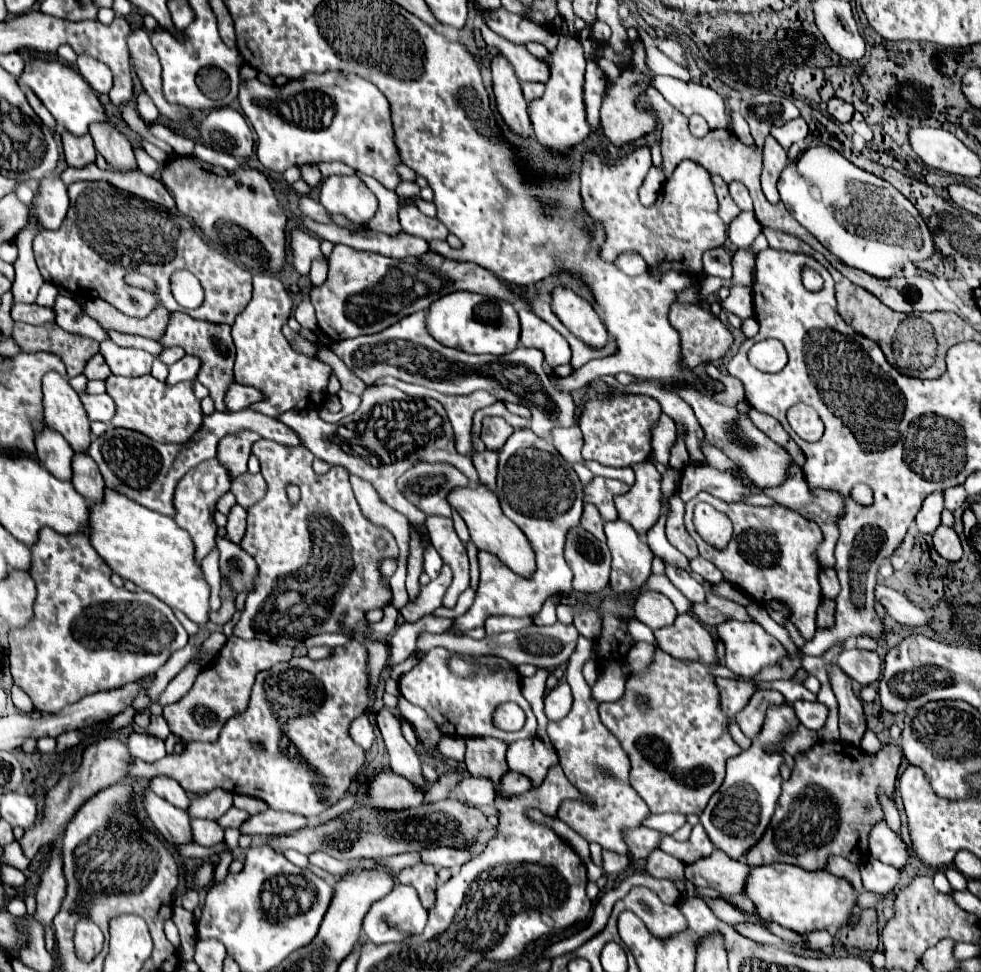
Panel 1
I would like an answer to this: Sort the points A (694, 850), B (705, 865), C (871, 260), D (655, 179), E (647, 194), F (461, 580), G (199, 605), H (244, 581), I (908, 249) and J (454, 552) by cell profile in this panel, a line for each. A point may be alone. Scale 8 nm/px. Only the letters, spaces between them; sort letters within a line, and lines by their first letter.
A
B
C I
D E
F J
G
H

